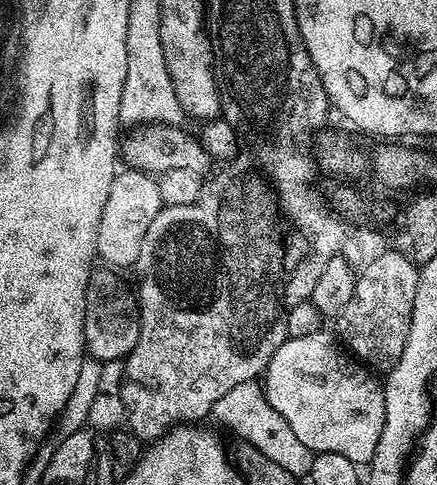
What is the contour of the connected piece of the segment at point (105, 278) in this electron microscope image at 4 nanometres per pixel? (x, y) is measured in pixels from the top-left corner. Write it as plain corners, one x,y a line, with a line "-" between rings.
98,268
88,280
84,308
85,353
99,364
125,360
132,348
136,348
136,340
139,339
141,318
138,315
138,299
135,291
126,287
121,276
113,269

